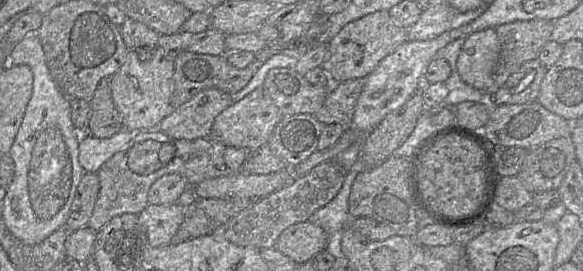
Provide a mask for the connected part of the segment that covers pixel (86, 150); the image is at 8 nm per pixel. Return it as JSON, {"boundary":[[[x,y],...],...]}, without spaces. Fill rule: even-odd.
{"boundary":[[[124,129],[110,138],[87,136],[79,142],[79,163],[84,172],[97,173],[103,163],[121,150],[136,132]]]}

